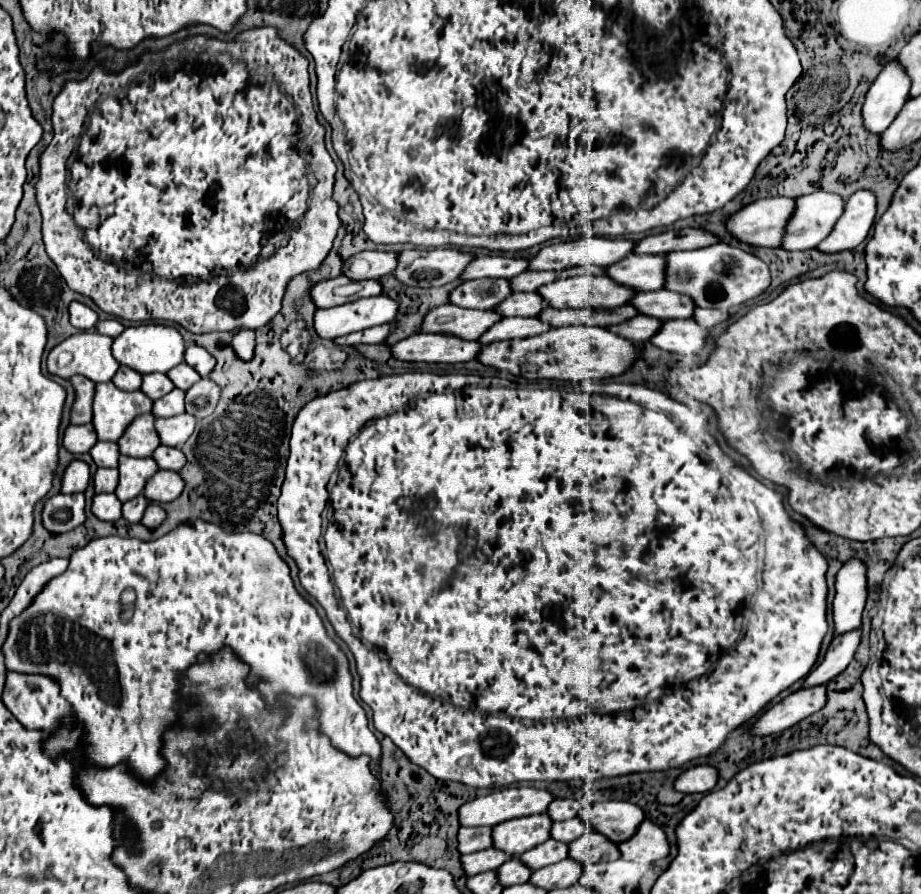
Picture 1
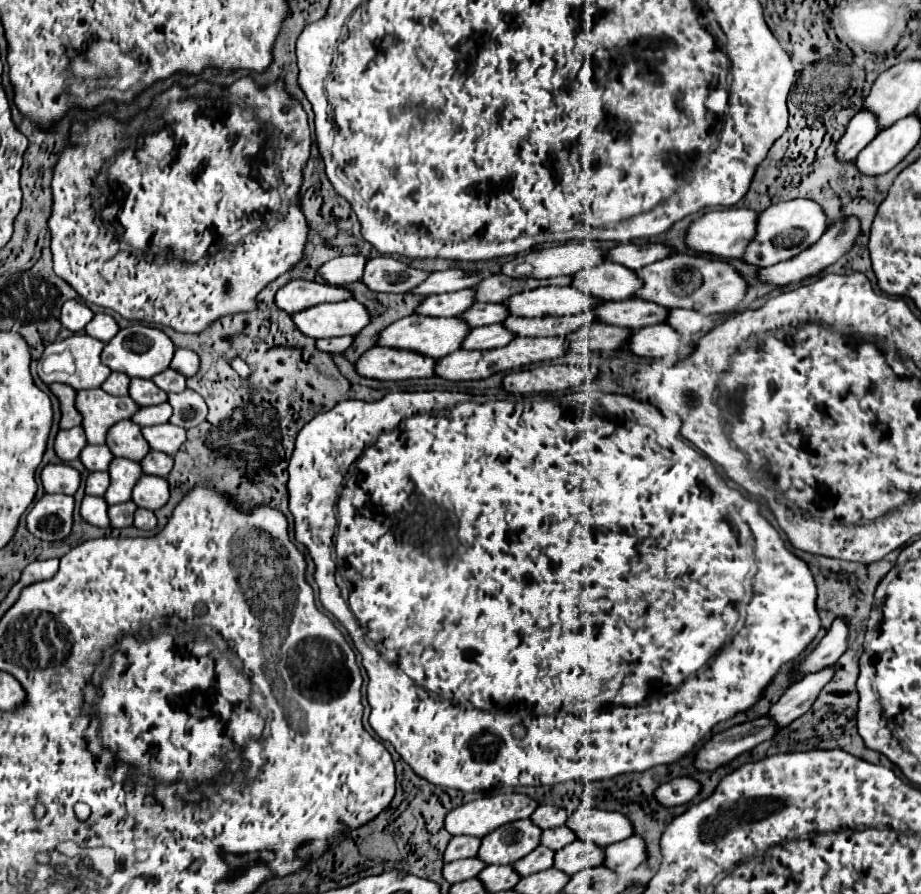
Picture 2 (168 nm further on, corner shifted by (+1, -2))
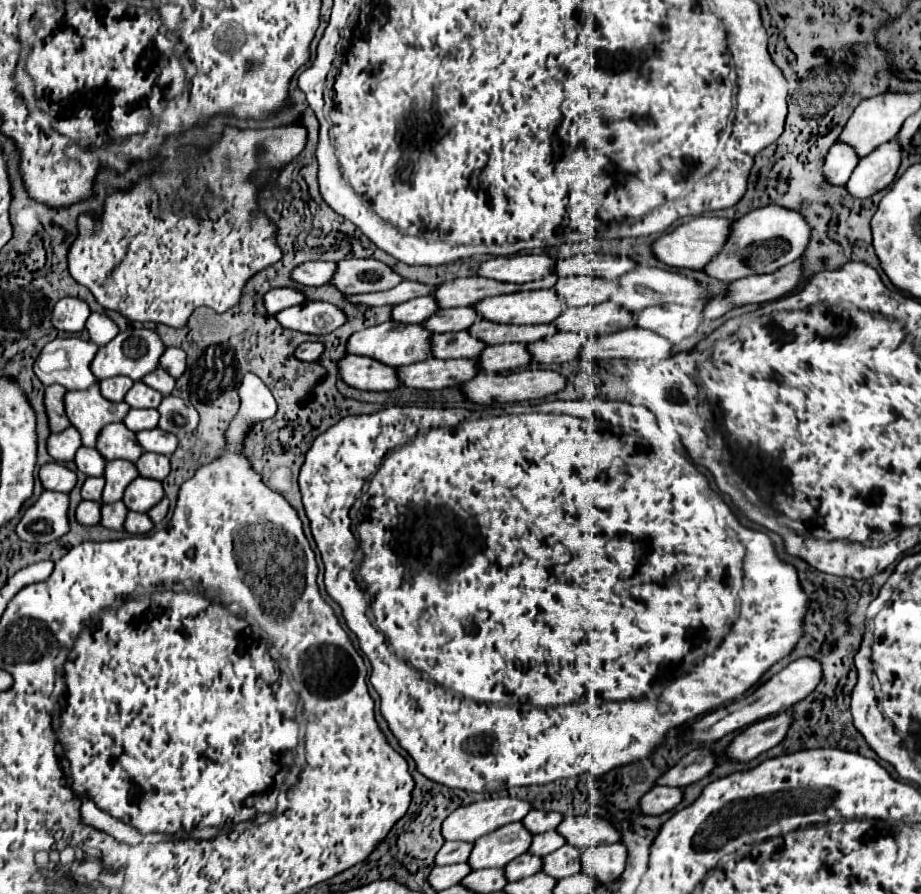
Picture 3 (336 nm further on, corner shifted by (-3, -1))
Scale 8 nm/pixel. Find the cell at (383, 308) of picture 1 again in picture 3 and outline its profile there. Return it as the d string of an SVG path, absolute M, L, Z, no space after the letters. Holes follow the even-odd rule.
M304 302L302 306L290 306L276 316L280 326L312 336L328 334L346 322L346 316L328 302Z

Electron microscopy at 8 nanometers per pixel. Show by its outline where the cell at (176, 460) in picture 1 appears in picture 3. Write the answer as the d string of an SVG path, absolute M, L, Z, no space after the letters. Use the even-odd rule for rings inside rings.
M144 452L138 462L136 468L140 472L140 476L144 478L152 478L152 480L164 480L170 474L170 460L162 454L154 454L154 452Z

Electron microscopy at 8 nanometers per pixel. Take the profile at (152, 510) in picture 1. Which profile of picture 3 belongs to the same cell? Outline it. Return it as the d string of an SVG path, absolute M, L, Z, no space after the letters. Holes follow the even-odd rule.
M128 512L126 514L126 522L124 522L124 530L128 534L146 534L152 530L152 520L146 514L138 514L138 512Z

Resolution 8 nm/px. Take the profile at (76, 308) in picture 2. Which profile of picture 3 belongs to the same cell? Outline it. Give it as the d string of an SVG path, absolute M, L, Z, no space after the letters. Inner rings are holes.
M62 298L54 304L52 326L62 332L80 332L84 330L90 308L80 298Z

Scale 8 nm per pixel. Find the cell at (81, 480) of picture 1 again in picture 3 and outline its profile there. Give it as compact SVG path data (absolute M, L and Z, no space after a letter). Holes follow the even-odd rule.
M50 462L44 464L38 472L38 478L44 486L44 490L54 490L54 492L70 492L76 484L76 474L72 470L68 470L66 466L58 464L58 462Z

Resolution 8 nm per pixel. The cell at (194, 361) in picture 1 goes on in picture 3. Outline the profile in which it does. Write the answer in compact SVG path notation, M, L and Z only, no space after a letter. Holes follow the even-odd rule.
M166 348L166 354L158 360L158 366L164 368L172 378L178 378L186 370L186 352L180 348Z

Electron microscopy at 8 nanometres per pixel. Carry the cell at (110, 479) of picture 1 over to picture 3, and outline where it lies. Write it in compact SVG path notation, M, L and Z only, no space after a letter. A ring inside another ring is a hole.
M86 478L84 486L82 486L82 498L84 500L92 500L92 502L100 502L102 488L104 488L104 480L102 478Z

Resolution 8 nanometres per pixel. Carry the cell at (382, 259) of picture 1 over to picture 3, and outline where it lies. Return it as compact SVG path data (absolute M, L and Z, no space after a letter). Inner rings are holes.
M304 262L292 270L292 282L302 286L322 286L334 274L334 262Z

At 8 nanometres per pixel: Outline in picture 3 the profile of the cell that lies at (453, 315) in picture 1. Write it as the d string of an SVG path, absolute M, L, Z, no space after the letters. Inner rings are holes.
M384 322L378 326L370 326L366 330L360 330L356 334L352 334L346 342L346 350L348 354L358 354L358 356L368 356L374 358L386 366L392 368L400 368L400 366L408 366L414 362L422 362L426 358L430 358L430 346L428 346L428 338L432 334L428 330L424 330L418 324L396 324L396 322Z

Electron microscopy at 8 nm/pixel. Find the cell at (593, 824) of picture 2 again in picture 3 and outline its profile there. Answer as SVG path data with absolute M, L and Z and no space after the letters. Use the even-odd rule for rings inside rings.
M566 816L558 826L558 834L564 834L566 844L580 850L588 846L616 844L620 840L614 826L592 816Z

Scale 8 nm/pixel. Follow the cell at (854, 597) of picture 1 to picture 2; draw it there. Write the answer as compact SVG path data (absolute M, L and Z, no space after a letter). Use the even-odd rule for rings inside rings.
M836 619L824 639L818 643L818 647L798 665L796 673L792 675L792 681L796 681L800 675L820 671L822 667L836 663L846 653L848 629L850 627L846 627L846 619Z

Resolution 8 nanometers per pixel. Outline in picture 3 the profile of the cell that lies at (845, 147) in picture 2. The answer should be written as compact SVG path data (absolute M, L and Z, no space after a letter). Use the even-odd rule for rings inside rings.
M836 142L830 148L822 166L826 182L830 182L832 186L844 186L856 164L858 164L858 156L854 154L854 150L842 142Z

